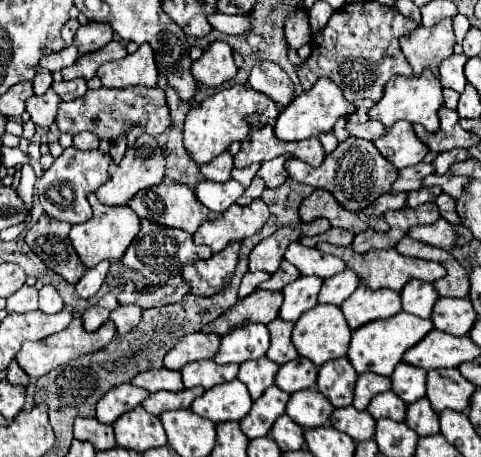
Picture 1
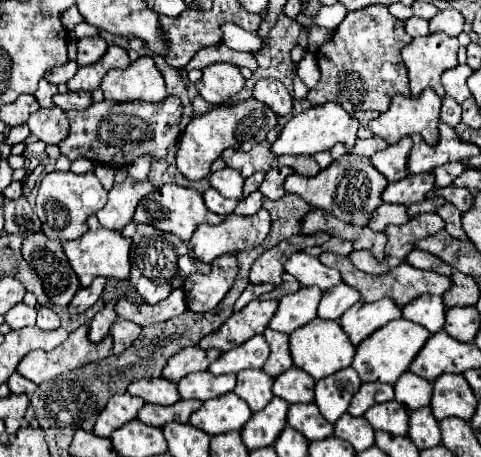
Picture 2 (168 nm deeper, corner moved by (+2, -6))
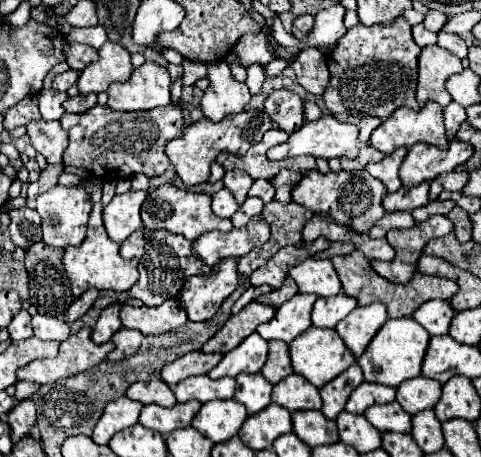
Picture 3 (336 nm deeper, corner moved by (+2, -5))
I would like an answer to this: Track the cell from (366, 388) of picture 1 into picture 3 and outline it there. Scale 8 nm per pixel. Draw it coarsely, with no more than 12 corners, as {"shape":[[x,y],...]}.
{"shape":[[362,382],[346,410],[362,414],[396,398],[396,388]]}

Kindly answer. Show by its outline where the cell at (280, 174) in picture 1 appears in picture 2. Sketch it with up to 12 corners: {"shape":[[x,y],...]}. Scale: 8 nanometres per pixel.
{"shape":[[288,167],[268,171],[260,193],[268,199],[284,197]]}

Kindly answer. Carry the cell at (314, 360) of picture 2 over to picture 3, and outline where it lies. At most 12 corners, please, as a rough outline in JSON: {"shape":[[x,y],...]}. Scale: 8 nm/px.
{"shape":[[332,328],[290,342],[296,374],[316,388],[356,360]]}

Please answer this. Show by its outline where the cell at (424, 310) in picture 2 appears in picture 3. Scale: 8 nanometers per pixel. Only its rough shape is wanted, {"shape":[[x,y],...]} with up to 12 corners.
{"shape":[[428,300],[414,312],[430,336],[448,334],[456,312],[448,300]]}

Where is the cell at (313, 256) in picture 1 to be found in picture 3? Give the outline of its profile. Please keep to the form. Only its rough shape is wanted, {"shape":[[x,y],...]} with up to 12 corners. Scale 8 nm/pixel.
{"shape":[[306,258],[290,276],[300,292],[336,296],[342,286],[330,260]]}

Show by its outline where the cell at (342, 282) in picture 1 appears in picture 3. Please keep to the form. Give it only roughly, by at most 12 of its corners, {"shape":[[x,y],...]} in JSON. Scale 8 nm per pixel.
{"shape":[[344,292],[318,298],[312,322],[336,328],[356,306],[356,298]]}

